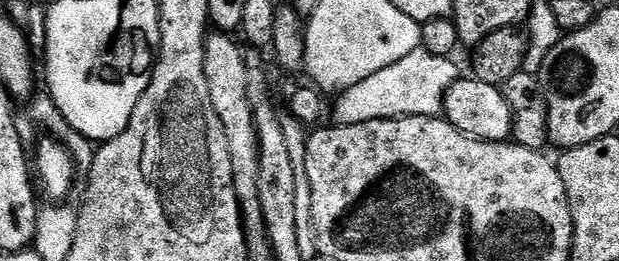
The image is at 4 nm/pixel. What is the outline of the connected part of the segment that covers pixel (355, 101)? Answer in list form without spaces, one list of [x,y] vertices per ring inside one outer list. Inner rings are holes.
[[[422,46],[416,48],[408,57],[396,61],[396,65],[388,65],[388,69],[380,69],[380,73],[372,73],[372,77],[364,77],[360,85],[352,85],[341,92],[334,103],[333,126],[360,125],[364,121],[380,121],[381,119],[399,119],[400,117],[438,117],[443,114],[442,106],[448,89],[460,77],[460,71],[453,58],[436,57],[436,53],[428,53]]]

